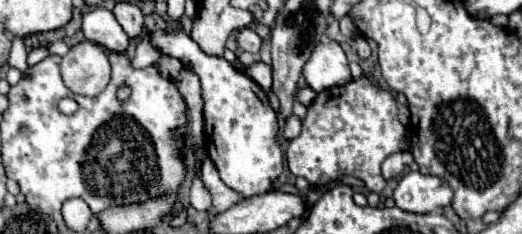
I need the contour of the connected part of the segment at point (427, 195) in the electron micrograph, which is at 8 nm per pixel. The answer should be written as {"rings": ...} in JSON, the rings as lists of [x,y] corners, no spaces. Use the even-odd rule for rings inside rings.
{"rings":[[[409,172],[399,180],[393,200],[395,206],[405,212],[427,214],[433,212],[435,206],[447,206],[451,202],[451,188],[441,178]]]}

